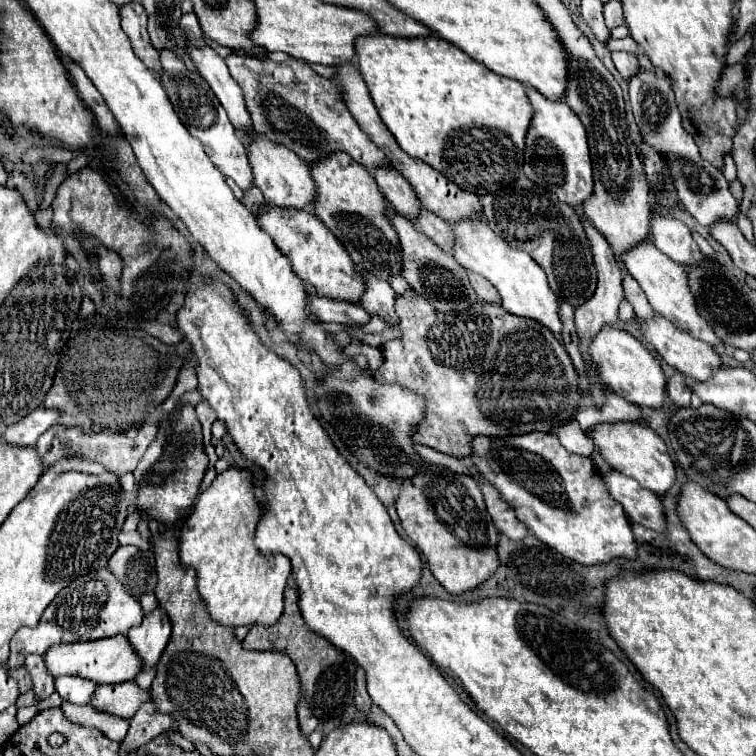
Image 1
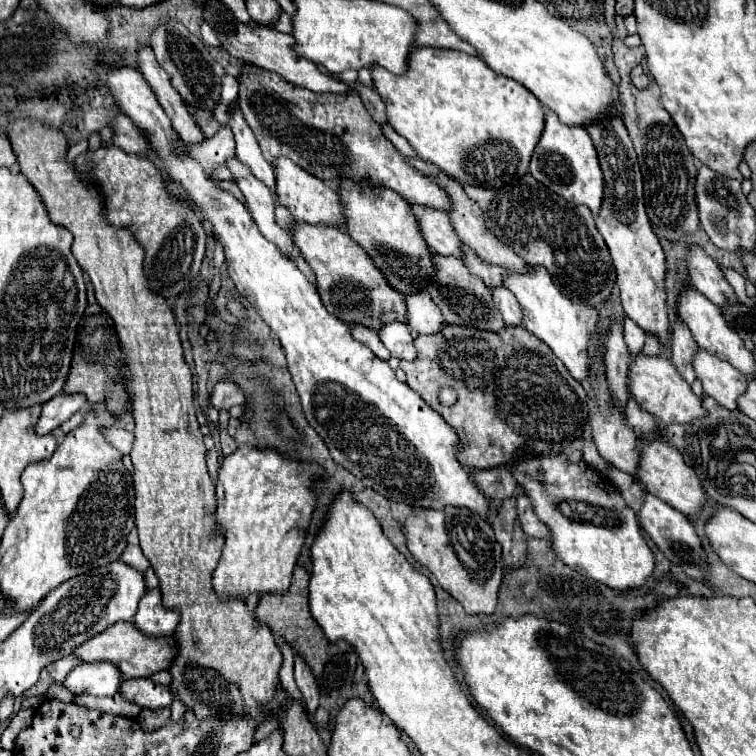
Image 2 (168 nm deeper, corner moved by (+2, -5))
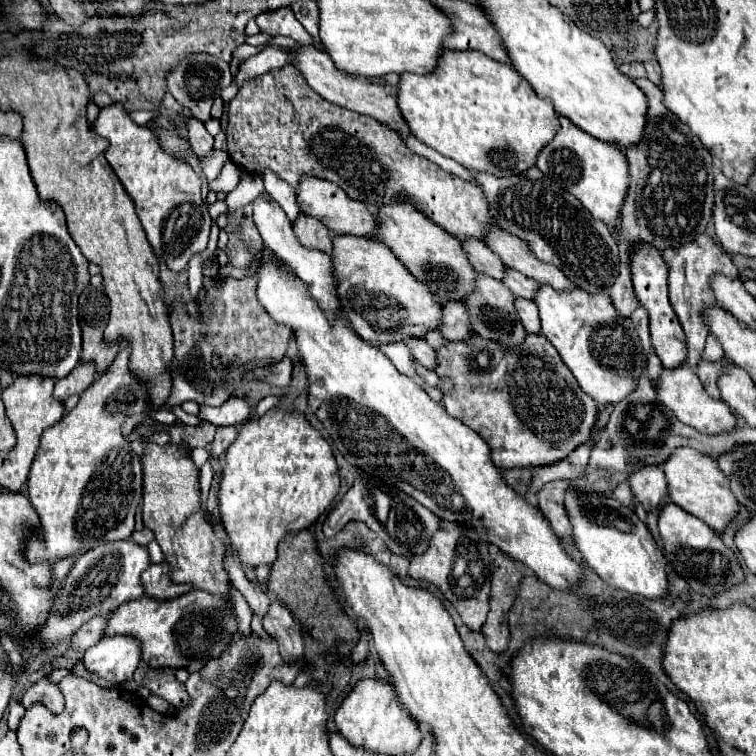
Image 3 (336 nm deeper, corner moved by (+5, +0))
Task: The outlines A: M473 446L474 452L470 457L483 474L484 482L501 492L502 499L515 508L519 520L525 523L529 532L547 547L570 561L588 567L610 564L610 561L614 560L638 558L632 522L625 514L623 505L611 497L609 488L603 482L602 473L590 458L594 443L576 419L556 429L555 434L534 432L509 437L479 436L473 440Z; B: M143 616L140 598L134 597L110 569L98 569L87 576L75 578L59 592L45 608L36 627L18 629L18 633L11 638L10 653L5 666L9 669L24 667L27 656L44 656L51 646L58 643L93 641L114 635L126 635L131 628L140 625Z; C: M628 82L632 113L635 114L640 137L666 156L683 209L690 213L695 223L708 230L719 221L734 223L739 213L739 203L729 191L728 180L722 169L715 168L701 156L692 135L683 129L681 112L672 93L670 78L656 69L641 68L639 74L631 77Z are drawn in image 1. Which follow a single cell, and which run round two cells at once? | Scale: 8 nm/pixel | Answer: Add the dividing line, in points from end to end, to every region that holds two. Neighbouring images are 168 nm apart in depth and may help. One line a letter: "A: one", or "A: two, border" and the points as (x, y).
A: two, border (555, 433), (558, 440), (570, 452), (589, 457)
B: one
C: one

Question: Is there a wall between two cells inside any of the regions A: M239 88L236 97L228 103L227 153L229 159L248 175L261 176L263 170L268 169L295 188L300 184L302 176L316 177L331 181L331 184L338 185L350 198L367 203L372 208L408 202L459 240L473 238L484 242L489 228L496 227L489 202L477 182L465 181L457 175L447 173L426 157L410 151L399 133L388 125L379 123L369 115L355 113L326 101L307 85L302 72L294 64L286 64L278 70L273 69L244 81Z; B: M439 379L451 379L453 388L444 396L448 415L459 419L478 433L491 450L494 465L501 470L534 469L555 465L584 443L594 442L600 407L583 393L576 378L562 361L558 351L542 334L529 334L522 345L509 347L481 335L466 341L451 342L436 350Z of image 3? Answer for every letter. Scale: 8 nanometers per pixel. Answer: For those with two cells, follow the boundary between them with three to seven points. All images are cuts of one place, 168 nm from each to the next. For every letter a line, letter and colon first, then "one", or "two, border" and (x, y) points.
A: one
B: one

